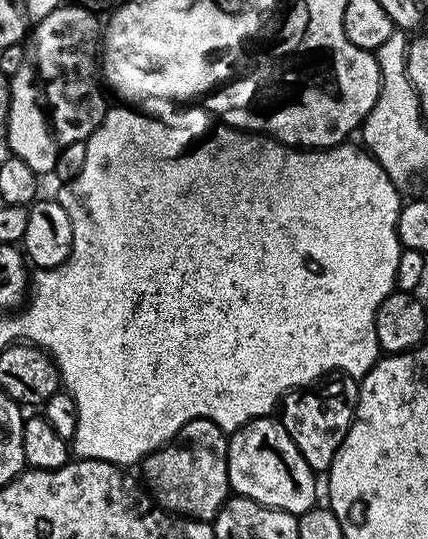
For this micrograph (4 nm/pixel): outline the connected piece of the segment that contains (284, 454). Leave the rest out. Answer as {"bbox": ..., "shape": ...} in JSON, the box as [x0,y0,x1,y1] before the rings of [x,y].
{"bbox":[228,417,318,516],"shape":[[[271,417],[253,418],[244,426],[231,431],[228,439],[228,485],[233,495],[299,516],[317,505],[318,474],[310,468],[310,464],[306,464],[306,460],[302,460],[302,452],[298,452],[294,440],[290,440],[290,432],[286,432],[286,428],[279,420]]]}

